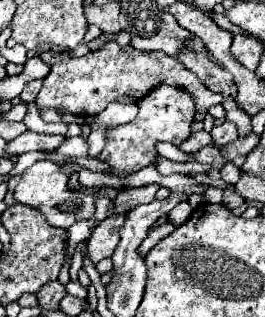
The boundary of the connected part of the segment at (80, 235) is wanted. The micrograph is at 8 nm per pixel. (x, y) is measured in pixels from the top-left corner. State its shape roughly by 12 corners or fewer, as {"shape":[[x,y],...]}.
{"shape":[[96,219],[81,220],[69,229],[67,251],[71,262],[76,246],[96,226]]}

